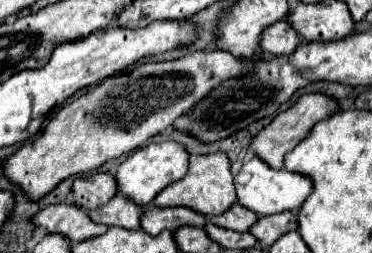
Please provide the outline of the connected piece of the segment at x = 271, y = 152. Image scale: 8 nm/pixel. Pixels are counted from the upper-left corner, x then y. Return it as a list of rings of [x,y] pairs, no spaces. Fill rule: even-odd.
[[[307,93],[307,95],[301,95],[287,111],[281,111],[265,129],[261,129],[253,143],[251,143],[251,149],[261,157],[265,159],[265,163],[269,163],[273,169],[281,169],[283,167],[283,157],[293,151],[305,137],[309,137],[311,129],[315,127],[315,123],[331,117],[335,111],[339,111],[339,101],[329,97],[329,95],[323,95],[323,93]]]

